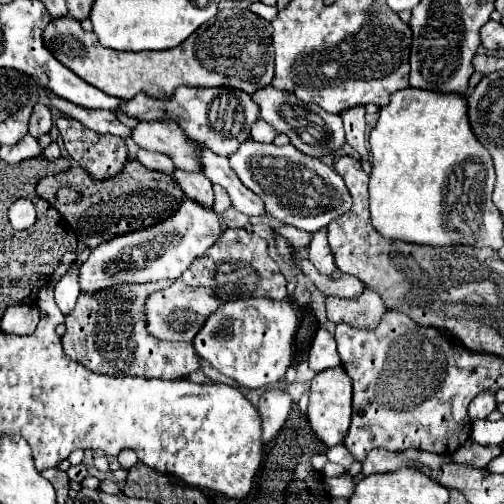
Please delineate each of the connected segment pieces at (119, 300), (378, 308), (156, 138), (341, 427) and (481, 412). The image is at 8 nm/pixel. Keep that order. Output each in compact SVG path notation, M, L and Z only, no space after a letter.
M172 282L124 284L102 290L88 298L80 294L76 308L66 316L66 334L62 336L64 354L92 372L106 376L144 376L144 378L182 378L200 368L192 344L160 342L144 330L144 298Z
M364 288L364 292L354 300L344 300L336 296L326 298L328 320L334 324L344 322L352 328L364 328L364 330L378 328L386 310L388 308L382 302L382 298L370 288Z
M152 120L140 122L132 132L134 142L152 152L162 152L172 158L176 168L186 172L202 172L198 152L206 146L184 134L174 120Z
M342 366L324 370L314 376L312 390L310 390L310 404L308 404L308 422L316 436L326 446L336 446L344 442L348 428L350 428L350 416L352 416L352 384L348 374Z
M484 390L470 402L468 414L472 420L478 420L478 418L486 418L492 410L496 410L496 396L494 396L494 392Z

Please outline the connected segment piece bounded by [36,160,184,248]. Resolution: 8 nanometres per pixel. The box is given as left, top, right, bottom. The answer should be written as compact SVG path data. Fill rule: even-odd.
M128 160L124 170L110 180L94 180L88 176L88 172L80 166L72 166L66 172L58 172L54 176L46 176L36 184L36 194L50 202L62 218L70 224L78 240L84 240L88 248L96 248L98 244L106 242L108 238L122 236L140 228L150 228L164 218L172 216L180 202L184 200L184 192L174 182L172 176L156 170L148 170L138 160ZM62 186L70 186L82 194L80 202L76 204L60 204L56 202L56 192Z

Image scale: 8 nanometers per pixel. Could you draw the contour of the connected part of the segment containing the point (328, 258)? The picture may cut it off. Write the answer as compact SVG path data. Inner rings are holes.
M326 228L312 234L312 242L308 246L308 258L322 274L332 274L336 270L334 256L328 246L328 230Z

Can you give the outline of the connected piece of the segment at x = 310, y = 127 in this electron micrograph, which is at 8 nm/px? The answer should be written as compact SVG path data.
M268 86L264 90L258 90L252 96L252 100L260 108L260 118L266 120L270 126L274 126L276 132L286 134L290 138L290 144L296 146L306 156L312 156L312 158L334 156L336 152L340 152L340 148L346 142L340 114L330 114L316 104L304 104L292 92L280 92Z

